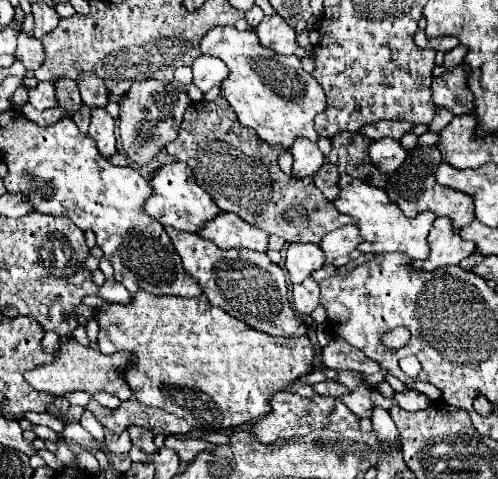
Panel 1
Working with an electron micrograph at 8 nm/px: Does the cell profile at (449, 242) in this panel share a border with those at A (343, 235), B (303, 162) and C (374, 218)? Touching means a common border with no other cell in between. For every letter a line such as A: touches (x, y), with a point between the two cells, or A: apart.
A: apart
B: apart
C: touches (427, 242)

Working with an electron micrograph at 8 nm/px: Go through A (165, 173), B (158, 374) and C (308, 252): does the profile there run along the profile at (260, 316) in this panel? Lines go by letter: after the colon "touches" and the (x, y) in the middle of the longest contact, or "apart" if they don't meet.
A: touches (180, 230)
B: touches (248, 324)
C: touches (287, 276)

